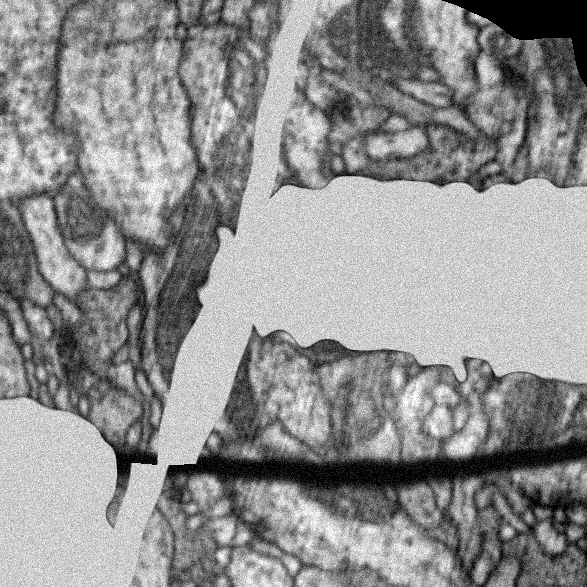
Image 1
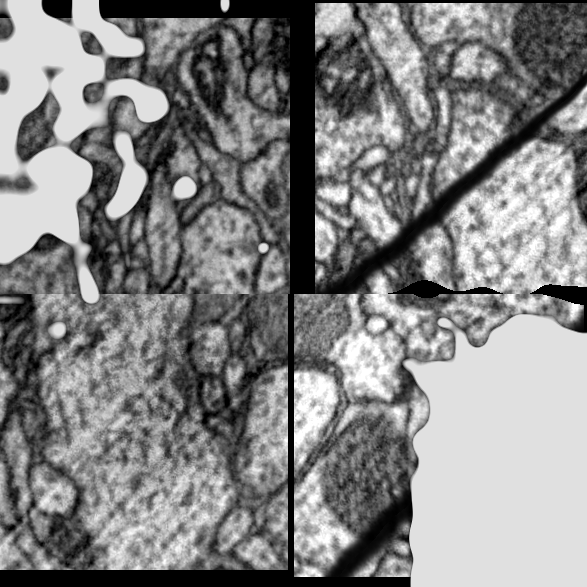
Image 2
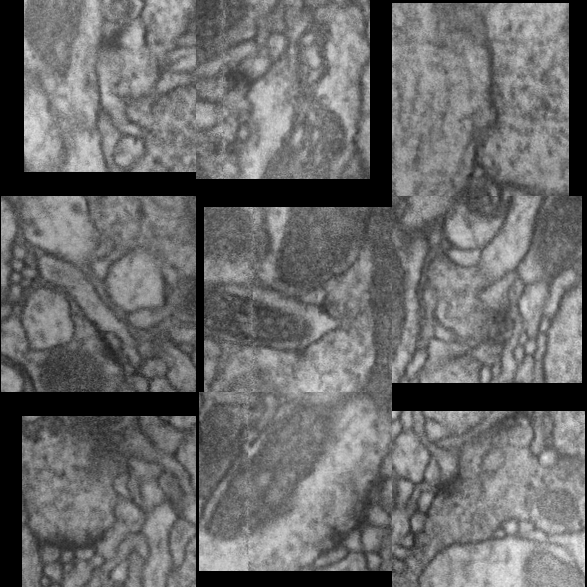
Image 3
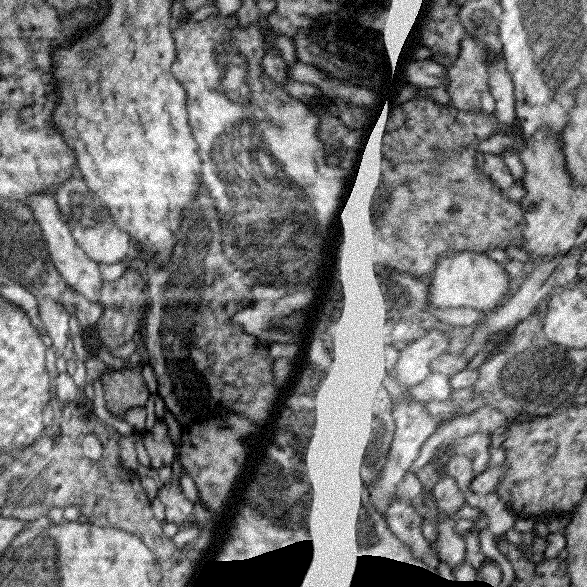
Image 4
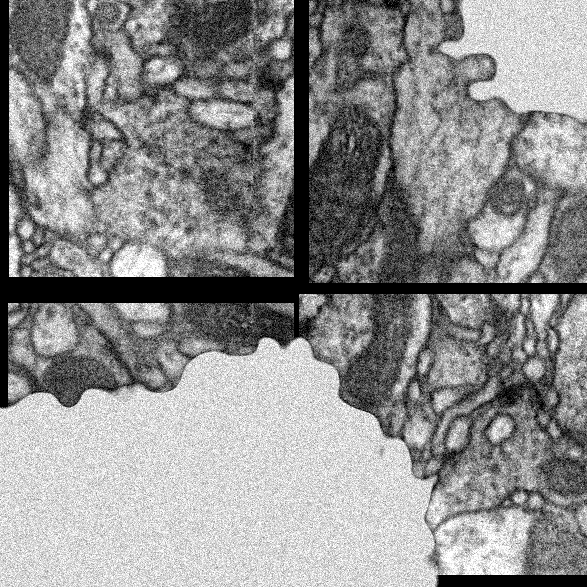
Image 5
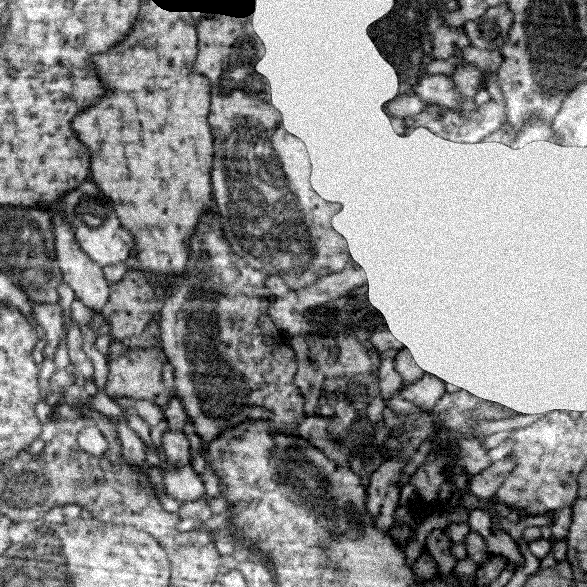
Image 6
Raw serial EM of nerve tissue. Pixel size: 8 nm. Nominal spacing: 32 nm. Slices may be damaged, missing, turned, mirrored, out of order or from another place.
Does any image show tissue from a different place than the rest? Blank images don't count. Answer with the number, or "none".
2

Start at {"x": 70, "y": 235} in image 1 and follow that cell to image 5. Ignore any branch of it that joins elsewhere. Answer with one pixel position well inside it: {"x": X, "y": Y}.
{"x": 503, "y": 217}

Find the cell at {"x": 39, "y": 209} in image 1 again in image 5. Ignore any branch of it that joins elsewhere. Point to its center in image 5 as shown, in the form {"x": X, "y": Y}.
{"x": 519, "y": 263}

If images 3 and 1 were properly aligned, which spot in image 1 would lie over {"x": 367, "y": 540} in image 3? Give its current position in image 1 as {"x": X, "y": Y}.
{"x": 229, "y": 533}

